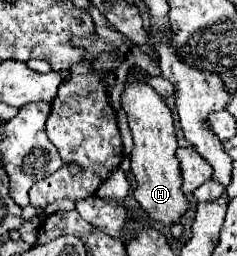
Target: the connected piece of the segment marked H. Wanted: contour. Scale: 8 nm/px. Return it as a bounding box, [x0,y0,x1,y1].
[122,81,190,227]

